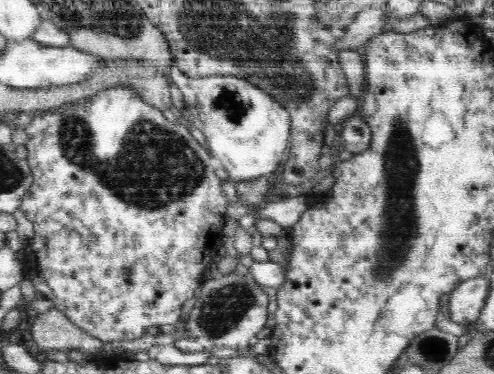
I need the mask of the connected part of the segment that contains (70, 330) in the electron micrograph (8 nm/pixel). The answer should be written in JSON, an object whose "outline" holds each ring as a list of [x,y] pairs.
{"outline":[[[56,308],[37,315],[31,333],[34,342],[43,352],[79,350],[86,354],[98,354],[105,345],[105,342],[76,326]]]}

